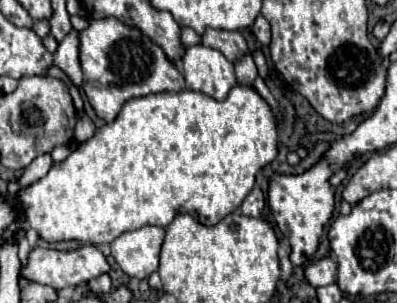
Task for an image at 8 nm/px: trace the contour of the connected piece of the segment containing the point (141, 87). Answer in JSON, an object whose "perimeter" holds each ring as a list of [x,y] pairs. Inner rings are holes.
{"perimeter":[[[115,18],[91,20],[89,28],[79,34],[79,40],[83,92],[95,114],[105,122],[113,122],[121,106],[131,98],[149,96],[157,92],[179,92],[185,88],[181,72],[171,60],[167,60],[163,50],[137,28],[131,28]]]}

